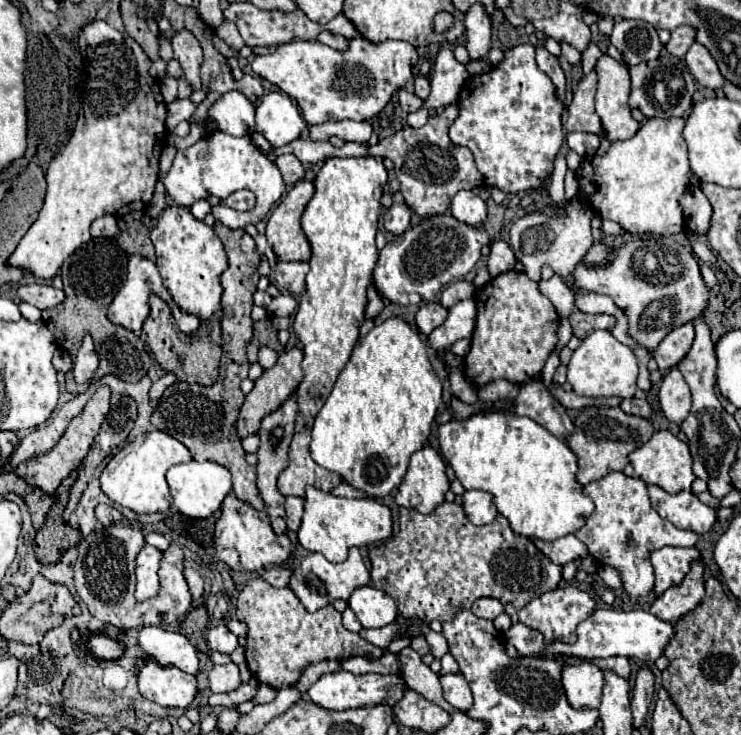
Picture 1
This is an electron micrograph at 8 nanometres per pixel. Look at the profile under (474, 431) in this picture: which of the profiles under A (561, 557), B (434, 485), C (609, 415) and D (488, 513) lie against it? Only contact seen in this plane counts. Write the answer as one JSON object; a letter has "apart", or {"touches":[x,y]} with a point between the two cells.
{"A":{"touches":[555,538]},"B":{"touches":[442,457]},"C":{"touches":[576,462]},"D":{"touches":[490,496]}}

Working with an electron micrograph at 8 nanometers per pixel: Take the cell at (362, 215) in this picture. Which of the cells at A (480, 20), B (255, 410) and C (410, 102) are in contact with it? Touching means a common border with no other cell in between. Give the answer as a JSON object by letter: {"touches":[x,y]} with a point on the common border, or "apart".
{"A":"apart","B":{"touches":[301,369]},"C":"apart"}

